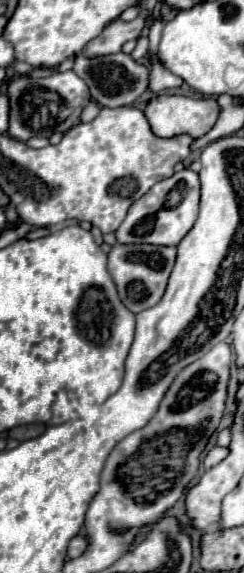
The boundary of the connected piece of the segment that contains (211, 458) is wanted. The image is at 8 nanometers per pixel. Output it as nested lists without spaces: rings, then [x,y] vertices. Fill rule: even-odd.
[[[214,446],[214,448],[206,454],[206,458],[204,458],[204,468],[212,468],[212,466],[216,466],[220,460],[224,460],[224,458],[226,458],[226,454],[228,454],[228,450],[226,450],[226,448]]]

